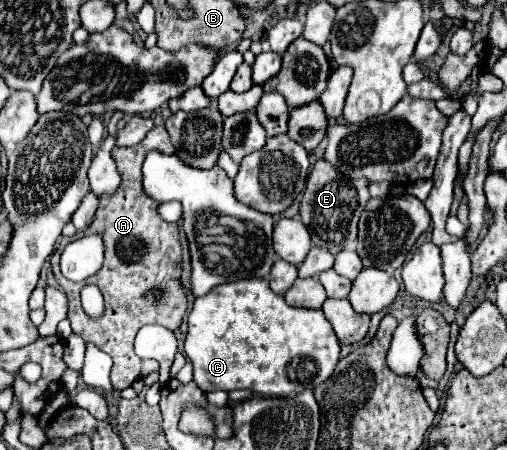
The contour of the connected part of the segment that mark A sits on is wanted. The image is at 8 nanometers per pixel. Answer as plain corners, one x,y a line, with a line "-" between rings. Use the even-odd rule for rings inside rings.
155,126
137,146
131,148
113,148
113,160
117,164
117,170
121,174
121,186
117,188
117,192
113,194
103,194
99,196
99,208
95,212
95,218
91,222
91,226
87,228
87,232
103,232
103,240
105,240
105,264
103,268
97,272
97,276
91,276
85,284
93,282
101,288
103,298
105,298
105,306
107,312
99,318
93,320
89,318
83,308
81,308
81,300
79,300
79,290
85,284
77,284
77,282
69,282
67,278
63,278
63,274
59,272
59,256
61,250
57,248
51,256
51,268
53,268
53,276
59,282
59,286
65,290
67,298
69,298
69,320
71,320
71,328
75,334
79,334
87,344
95,344
99,350
103,350
105,354
109,354
113,358
113,370
111,370
111,382
117,390
123,390
127,386
131,386
135,380
141,380
143,376
159,370
159,366
153,360
141,360
135,352
133,352
133,340
135,334
139,332
141,326
145,324
161,324
169,330
177,330
181,326
183,314
187,310
187,298
185,292
179,284
179,262
181,262
181,246
179,246
179,226
177,224
169,224
163,222
157,214
157,202
151,200
149,196
145,196
145,190
141,186
141,164
145,158
145,152
149,150
161,150
165,154
173,154
173,144
169,144
169,136
165,132
163,126

